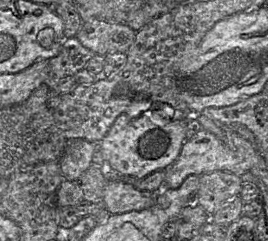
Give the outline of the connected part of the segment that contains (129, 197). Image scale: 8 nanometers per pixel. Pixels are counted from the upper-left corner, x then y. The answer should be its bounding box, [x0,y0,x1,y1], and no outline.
[102,180,156,214]

